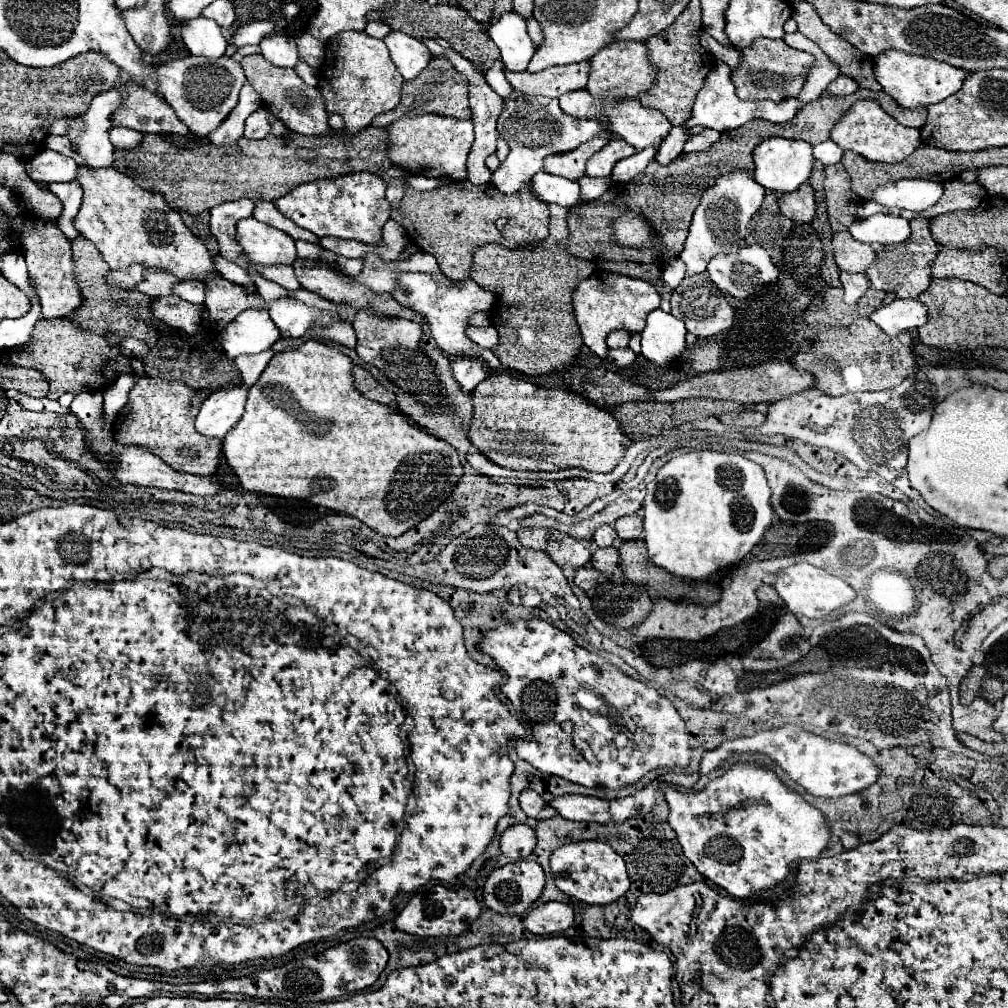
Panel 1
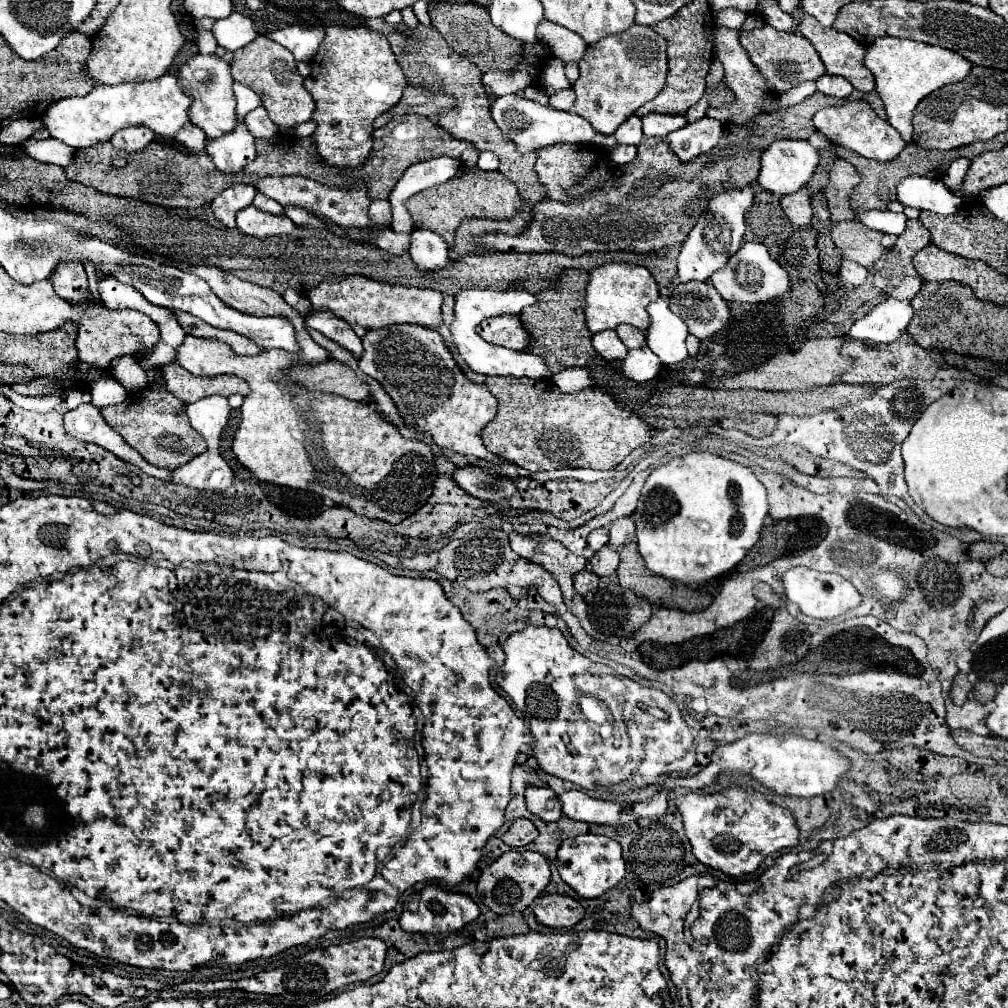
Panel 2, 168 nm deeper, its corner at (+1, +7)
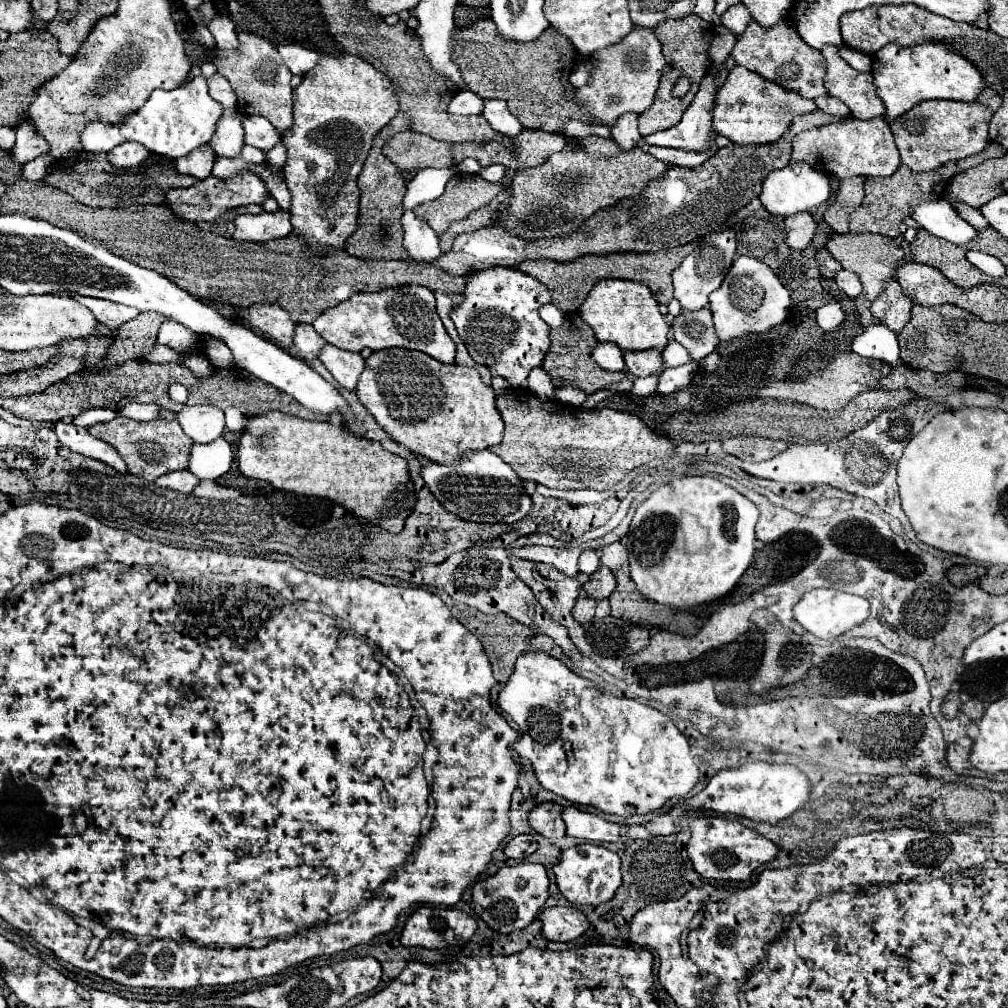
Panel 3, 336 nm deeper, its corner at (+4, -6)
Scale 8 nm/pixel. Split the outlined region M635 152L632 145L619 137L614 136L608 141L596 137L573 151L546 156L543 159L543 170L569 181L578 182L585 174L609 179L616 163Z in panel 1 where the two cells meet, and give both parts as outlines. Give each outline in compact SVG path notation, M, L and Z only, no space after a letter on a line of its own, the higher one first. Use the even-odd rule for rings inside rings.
M614 136L613 139L606 142L600 151L597 151L595 155L588 159L586 175L609 179L616 163L621 159L630 157L635 152L632 145L629 145L624 139Z
M596 137L573 151L546 156L543 159L543 170L551 175L578 182L586 174L588 159L600 151L606 142L606 138Z

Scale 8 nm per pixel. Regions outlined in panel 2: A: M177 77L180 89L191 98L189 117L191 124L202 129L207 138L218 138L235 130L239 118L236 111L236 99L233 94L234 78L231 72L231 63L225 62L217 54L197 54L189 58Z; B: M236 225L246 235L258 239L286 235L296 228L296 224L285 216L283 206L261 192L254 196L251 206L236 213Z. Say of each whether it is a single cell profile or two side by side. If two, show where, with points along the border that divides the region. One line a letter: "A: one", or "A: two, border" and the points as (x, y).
A: one
B: two, border (252, 205), (269, 213), (284, 215)

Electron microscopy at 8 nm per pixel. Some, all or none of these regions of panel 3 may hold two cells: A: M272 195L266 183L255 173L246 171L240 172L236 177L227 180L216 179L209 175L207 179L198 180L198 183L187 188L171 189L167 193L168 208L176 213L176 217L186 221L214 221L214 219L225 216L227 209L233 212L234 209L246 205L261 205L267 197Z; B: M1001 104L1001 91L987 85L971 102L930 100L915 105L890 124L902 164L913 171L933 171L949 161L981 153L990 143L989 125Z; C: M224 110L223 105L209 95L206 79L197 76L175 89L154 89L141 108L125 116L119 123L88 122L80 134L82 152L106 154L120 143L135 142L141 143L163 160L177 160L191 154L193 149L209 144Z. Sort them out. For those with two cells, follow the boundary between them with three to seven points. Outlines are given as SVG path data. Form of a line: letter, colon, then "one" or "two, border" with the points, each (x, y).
A: one
B: one
C: one

